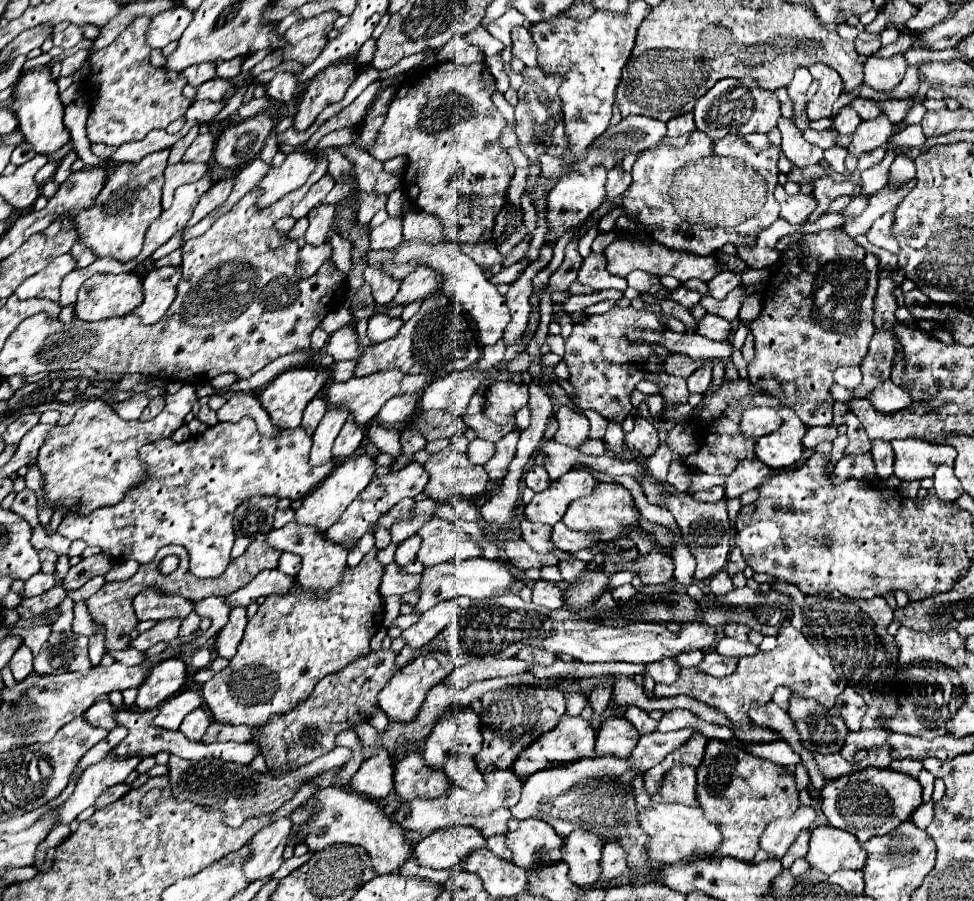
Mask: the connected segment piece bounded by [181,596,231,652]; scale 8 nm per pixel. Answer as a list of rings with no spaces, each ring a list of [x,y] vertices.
[[[211,596],[211,598],[205,598],[205,600],[197,602],[197,604],[195,604],[195,612],[197,612],[201,618],[211,618],[213,624],[205,631],[205,634],[196,637],[191,643],[184,645],[183,648],[181,648],[181,652],[202,647],[209,638],[213,638],[215,634],[218,634],[219,630],[227,624],[227,618],[229,618],[231,608],[225,604],[225,598],[221,598],[221,596]]]

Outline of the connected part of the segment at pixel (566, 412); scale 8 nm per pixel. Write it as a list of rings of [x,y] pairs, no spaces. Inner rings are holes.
[[[561,406],[555,418],[559,420],[559,430],[555,432],[553,440],[571,448],[579,448],[583,442],[589,440],[589,420],[583,414]]]

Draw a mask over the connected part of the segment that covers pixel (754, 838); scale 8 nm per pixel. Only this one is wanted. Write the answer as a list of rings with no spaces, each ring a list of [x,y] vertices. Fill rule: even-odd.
[[[709,740],[705,760],[697,766],[697,800],[705,816],[721,828],[723,856],[751,862],[759,850],[759,836],[775,818],[789,818],[799,808],[795,776],[781,764],[753,756],[741,746]]]

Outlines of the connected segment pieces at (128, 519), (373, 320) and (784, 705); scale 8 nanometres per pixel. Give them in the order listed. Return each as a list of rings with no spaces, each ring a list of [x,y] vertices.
[[[243,418],[237,424],[219,422],[217,426],[207,428],[205,434],[191,436],[185,442],[173,442],[163,438],[151,444],[145,444],[139,450],[139,458],[147,466],[147,478],[131,488],[125,494],[125,500],[115,506],[97,508],[89,516],[79,516],[76,511],[67,513],[61,521],[57,533],[71,541],[83,540],[87,546],[99,546],[101,552],[113,560],[133,558],[139,564],[151,562],[159,548],[167,544],[179,544],[189,552],[189,572],[197,578],[215,578],[221,576],[231,562],[229,554],[233,548],[233,512],[249,496],[279,496],[279,498],[305,498],[307,492],[315,490],[323,478],[331,474],[335,462],[313,468],[309,464],[311,436],[299,426],[289,428],[277,438],[265,438],[257,432],[251,418]]]
[[[379,312],[379,314],[375,314],[375,316],[369,318],[367,336],[373,342],[383,342],[383,340],[389,340],[391,336],[395,336],[401,326],[403,326],[401,318],[391,318],[391,316]]]
[[[777,688],[775,694],[773,694],[773,702],[775,702],[781,710],[785,710],[785,712],[787,712],[787,708],[789,708],[789,698],[791,698],[789,688]]]

